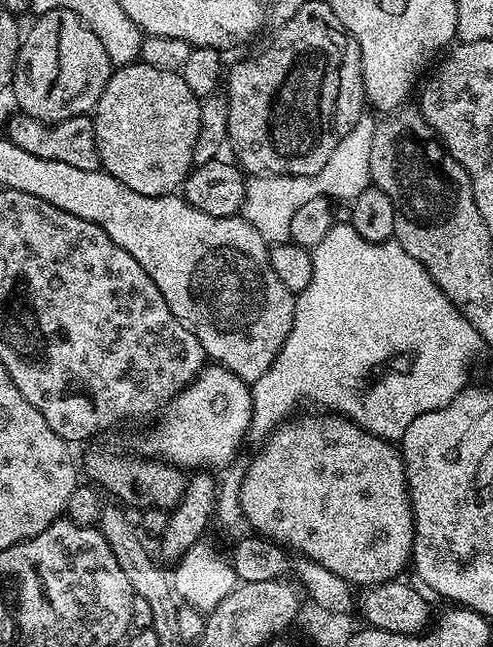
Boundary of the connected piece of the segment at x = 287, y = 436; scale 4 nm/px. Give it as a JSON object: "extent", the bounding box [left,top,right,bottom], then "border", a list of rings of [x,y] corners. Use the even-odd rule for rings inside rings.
{"extent":[240,414,416,586],"border":[[[320,414],[324,416],[304,416],[301,420],[289,419],[280,425],[271,436],[259,445],[256,457],[247,461],[244,481],[240,487],[240,510],[243,519],[253,533],[267,536],[277,544],[293,553],[299,554],[303,559],[312,560],[318,566],[338,574],[349,586],[371,586],[381,584],[387,580],[395,580],[401,575],[404,567],[409,567],[412,558],[412,539],[416,533],[414,518],[412,517],[412,500],[408,496],[408,483],[404,469],[404,457],[401,449],[391,440],[383,440],[370,434],[365,428],[360,428],[352,420],[339,414]]]}

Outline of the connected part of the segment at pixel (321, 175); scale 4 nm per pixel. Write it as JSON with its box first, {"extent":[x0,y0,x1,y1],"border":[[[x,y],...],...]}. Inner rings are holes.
{"extent":[241,114,377,240],"border":[[[370,114],[360,116],[350,133],[338,142],[338,146],[330,154],[326,166],[318,174],[310,176],[254,176],[245,183],[244,205],[241,208],[241,213],[244,219],[258,230],[258,234],[264,240],[268,239],[268,234],[282,234],[282,220],[288,220],[288,225],[291,225],[291,219],[294,216],[288,216],[288,204],[298,204],[298,207],[303,207],[311,199],[322,196],[342,198],[344,200],[341,201],[350,202],[362,190],[371,185],[371,143],[374,142],[377,121],[375,117],[373,119],[370,116]]]}

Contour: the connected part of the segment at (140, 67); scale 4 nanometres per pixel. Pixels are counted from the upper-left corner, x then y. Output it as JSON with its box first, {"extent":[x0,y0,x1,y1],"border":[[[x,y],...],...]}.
{"extent":[90,62,201,196],"border":[[[135,62],[131,64],[119,65],[113,71],[112,77],[106,82],[106,86],[102,90],[102,94],[98,98],[95,108],[92,109],[90,115],[92,125],[94,126],[94,142],[98,142],[98,158],[100,159],[100,168],[108,172],[114,178],[118,178],[118,182],[122,182],[122,186],[126,186],[130,190],[134,190],[134,194],[142,194],[143,196],[171,196],[183,185],[184,179],[188,177],[190,169],[193,167],[195,142],[198,139],[199,132],[199,116],[201,97],[194,94],[194,90],[190,90],[190,86],[186,86],[183,76],[178,72],[170,70],[158,70],[154,66],[143,62]]]}

